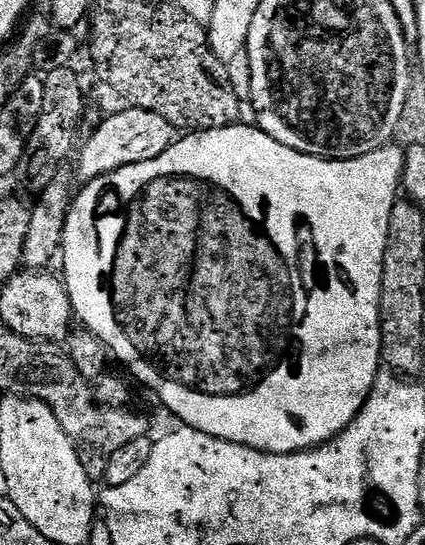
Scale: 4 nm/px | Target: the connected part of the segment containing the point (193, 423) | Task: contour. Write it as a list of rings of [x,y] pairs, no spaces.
[[[235,124],[216,128],[215,130],[199,130],[187,133],[179,137],[165,152],[152,160],[144,160],[140,164],[128,164],[114,170],[111,174],[100,176],[96,180],[85,183],[82,191],[73,195],[68,220],[62,237],[60,251],[60,263],[66,269],[64,281],[66,291],[70,293],[70,304],[74,308],[77,321],[85,329],[88,329],[102,341],[107,351],[115,359],[118,358],[147,386],[150,390],[158,393],[158,398],[175,414],[181,425],[190,426],[194,430],[200,430],[210,436],[216,436],[220,440],[236,442],[241,446],[254,447],[263,450],[266,454],[299,454],[302,450],[314,450],[317,446],[323,446],[330,442],[337,434],[342,434],[351,424],[354,418],[364,408],[368,396],[373,392],[378,375],[384,366],[382,356],[382,269],[384,268],[384,256],[386,245],[390,239],[390,217],[394,203],[399,201],[400,187],[403,185],[402,170],[405,168],[406,151],[398,144],[381,146],[376,152],[368,152],[359,158],[317,158],[296,152],[268,136],[258,129],[257,125],[242,126]]]

